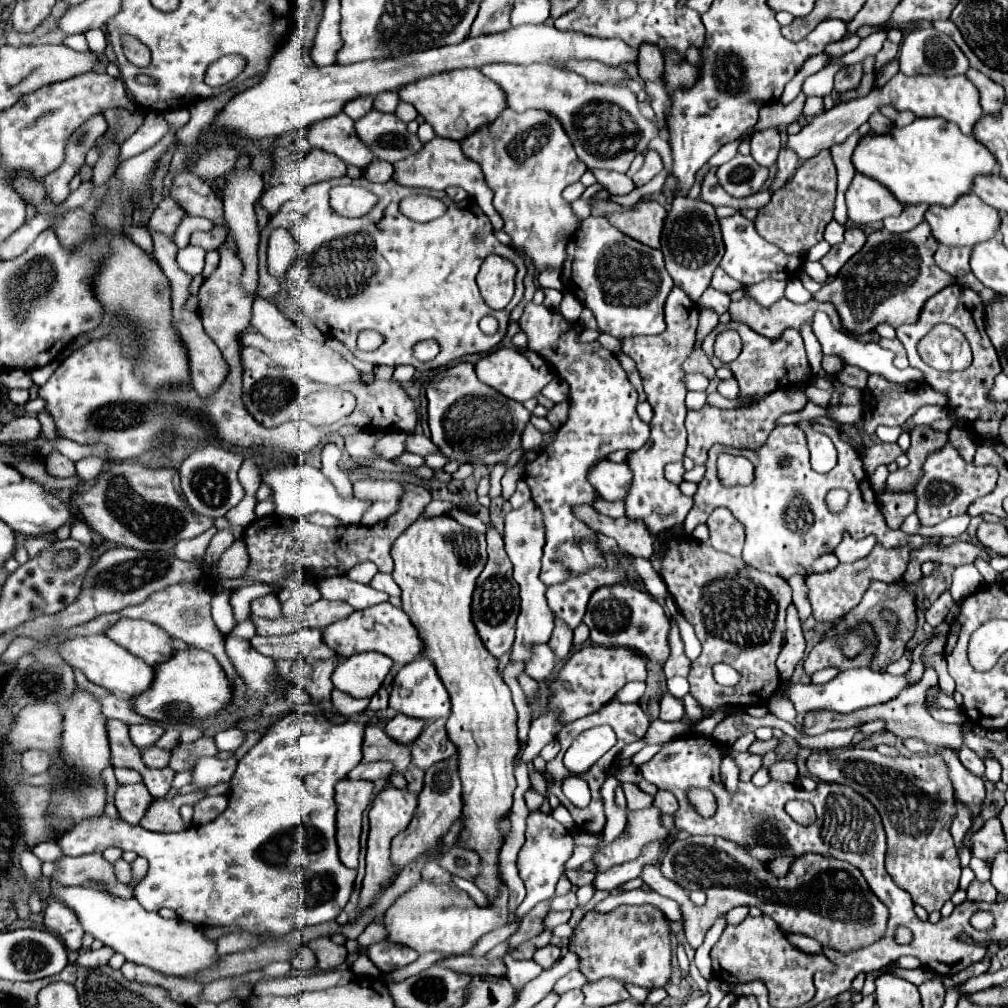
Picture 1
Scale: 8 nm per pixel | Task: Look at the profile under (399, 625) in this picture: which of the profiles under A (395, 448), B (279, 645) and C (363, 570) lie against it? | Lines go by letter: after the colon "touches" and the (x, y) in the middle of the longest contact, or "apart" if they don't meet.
A: apart
B: touches (329, 645)
C: apart

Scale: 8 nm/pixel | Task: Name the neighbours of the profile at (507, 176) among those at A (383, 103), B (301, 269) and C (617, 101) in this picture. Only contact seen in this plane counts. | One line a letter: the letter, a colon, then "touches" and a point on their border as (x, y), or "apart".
A: apart
B: touches (514, 251)
C: touches (562, 129)

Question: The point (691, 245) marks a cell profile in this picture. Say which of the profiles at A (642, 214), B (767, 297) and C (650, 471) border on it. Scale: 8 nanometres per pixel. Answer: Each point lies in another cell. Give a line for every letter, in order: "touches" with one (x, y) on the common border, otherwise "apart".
A: touches (662, 229)
B: apart
C: touches (685, 293)

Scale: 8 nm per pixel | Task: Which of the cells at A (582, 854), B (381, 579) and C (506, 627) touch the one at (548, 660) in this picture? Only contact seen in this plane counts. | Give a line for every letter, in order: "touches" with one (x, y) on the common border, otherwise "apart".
A: apart
B: apart
C: apart

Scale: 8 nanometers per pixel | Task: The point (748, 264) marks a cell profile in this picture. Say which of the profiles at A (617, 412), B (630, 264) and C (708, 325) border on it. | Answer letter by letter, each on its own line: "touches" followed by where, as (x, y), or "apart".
A: apart
B: apart
C: apart

